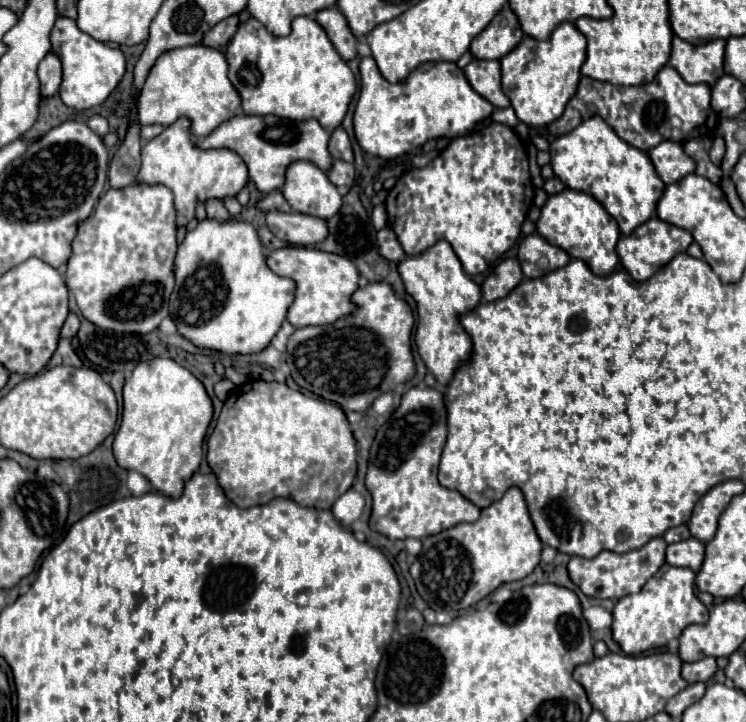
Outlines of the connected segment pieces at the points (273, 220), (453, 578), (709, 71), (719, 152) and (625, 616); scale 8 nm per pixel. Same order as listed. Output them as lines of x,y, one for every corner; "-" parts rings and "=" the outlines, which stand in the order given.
278,210
268,212
266,226
276,238
298,246
310,246
310,244
322,242
328,234
326,220
300,214
300,212
292,212
292,214
278,212
=
510,488
502,500
482,512
484,518
472,524
456,524
422,540
422,550
410,566
410,576
430,608
446,612
470,608
500,584
522,580
538,566
542,542
534,530
520,488
=
682,38
672,40
672,54
668,64
678,70
678,74
688,84
708,84
712,86
722,74
726,40
712,40
706,44
690,44
=
718,136
716,140
714,140
714,144
712,144
712,148
710,148
710,160
712,162
716,162
716,166
722,162
722,156
724,156
724,150
726,150
726,146
724,146
724,140
=
662,564
662,568
644,584
638,594
622,596
612,610
614,642
626,654
640,654
648,648
668,644
690,624
704,624
708,620
708,608
694,594
694,576
696,574
690,568

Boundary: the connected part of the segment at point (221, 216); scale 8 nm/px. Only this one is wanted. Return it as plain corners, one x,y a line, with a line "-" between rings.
208,200
206,204
206,212
210,220
218,220
218,222
230,222
230,214
224,206
222,200

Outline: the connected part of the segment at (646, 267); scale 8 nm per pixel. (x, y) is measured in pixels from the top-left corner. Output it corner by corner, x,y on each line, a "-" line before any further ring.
650,218
648,222
644,222
642,226
638,226
632,234
628,236
620,236
620,242
616,246
616,252
620,256
622,266
630,272
630,276
636,282
644,282
648,280
658,268
662,268
664,264
668,264
676,254
682,254
688,250
688,246
692,244
692,236
690,232
686,232
684,228
672,226
668,222
662,222
660,218

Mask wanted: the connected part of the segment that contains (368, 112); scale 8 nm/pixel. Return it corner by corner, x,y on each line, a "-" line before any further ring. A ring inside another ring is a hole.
372,56
360,60
360,98
354,110
354,134
364,152
382,160
410,154
430,138
468,134
492,110
494,106
472,90
464,72
454,62
420,64
406,80
392,84
382,78

